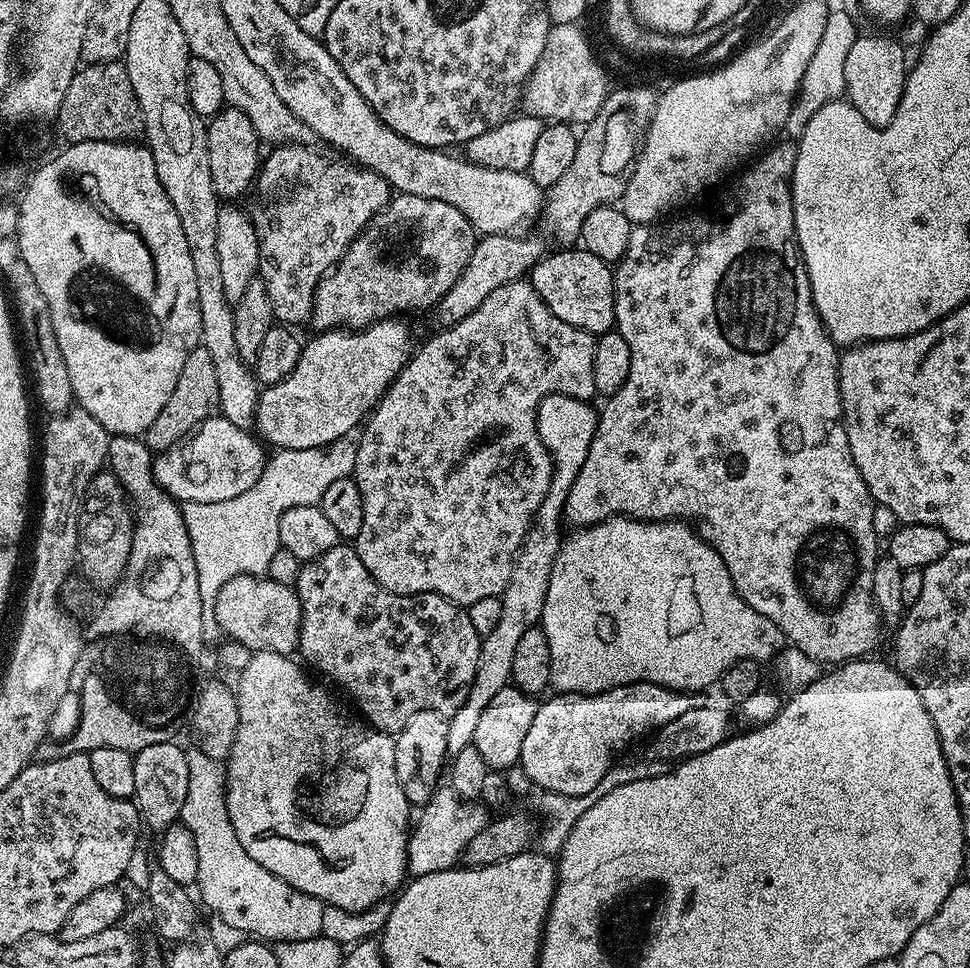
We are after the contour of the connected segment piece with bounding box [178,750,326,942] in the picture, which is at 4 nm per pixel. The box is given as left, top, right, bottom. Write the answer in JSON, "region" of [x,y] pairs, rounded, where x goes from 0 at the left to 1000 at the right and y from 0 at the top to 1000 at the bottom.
{"region":[[[201,775],[195,776],[193,782],[195,807],[184,847],[200,862],[200,875],[204,877],[201,916],[206,917],[205,933],[210,933],[222,949],[234,952],[241,961],[249,961],[253,968],[269,973],[307,973],[331,966],[335,962],[334,933],[320,924],[311,924],[311,919],[303,919],[303,915],[278,903],[274,895],[266,895],[266,890],[249,878],[249,870],[245,870],[245,862],[241,862],[233,837],[232,790]]]}

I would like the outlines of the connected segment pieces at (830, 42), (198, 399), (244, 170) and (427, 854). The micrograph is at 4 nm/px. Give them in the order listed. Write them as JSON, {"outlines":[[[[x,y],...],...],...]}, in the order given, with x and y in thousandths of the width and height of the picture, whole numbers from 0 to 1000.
{"outlines":[[[[855,7],[852,19],[852,31],[847,31],[847,43],[843,43],[843,50],[839,52],[839,58],[835,60],[835,66],[831,68],[831,76],[827,76],[825,94],[821,102],[816,104],[816,113],[812,119],[810,136],[813,142],[823,143],[829,137],[831,126],[839,122],[839,118],[847,110],[856,106],[857,103],[865,103],[871,98],[871,61],[885,38],[882,25],[878,17],[870,8]]],[[[207,357],[196,362],[192,366],[192,375],[188,377],[188,386],[184,386],[184,396],[175,407],[171,419],[163,427],[163,432],[155,436],[146,451],[149,459],[158,468],[172,467],[180,459],[198,449],[208,435],[227,426],[227,412],[225,411],[225,390],[221,387],[221,373],[216,365]]],[[[229,111],[223,119],[213,125],[214,142],[212,151],[216,159],[216,188],[221,188],[224,204],[239,209],[261,193],[264,179],[270,168],[270,146],[262,134],[258,122],[244,112]]],[[[465,812],[451,813],[443,829],[432,836],[433,844],[428,844],[421,865],[420,904],[428,907],[439,903],[452,903],[461,897],[469,897],[475,892],[485,866],[502,853],[505,839],[498,830],[480,826]]]]}

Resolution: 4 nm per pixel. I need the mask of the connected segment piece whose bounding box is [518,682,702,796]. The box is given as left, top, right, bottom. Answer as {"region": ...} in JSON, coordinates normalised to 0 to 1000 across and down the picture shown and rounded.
{"region":[[[663,705],[642,707],[633,713],[625,713],[611,719],[601,719],[595,715],[578,715],[566,718],[565,721],[562,727],[560,724],[554,730],[551,746],[546,746],[546,755],[538,765],[534,793],[544,801],[545,811],[553,813],[554,810],[554,815],[573,818],[576,822],[610,822],[618,815],[621,804],[632,793],[636,784],[635,777],[641,776],[646,769],[654,768],[659,760],[667,761],[675,757],[687,746],[695,746],[695,742],[707,738],[707,733],[715,733],[724,727],[721,718],[696,715],[687,709]]]}

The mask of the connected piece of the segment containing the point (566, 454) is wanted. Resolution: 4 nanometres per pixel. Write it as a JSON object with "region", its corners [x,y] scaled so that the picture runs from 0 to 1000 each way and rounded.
{"region":[[[571,406],[558,413],[553,425],[553,443],[569,471],[569,497],[567,506],[548,536],[548,544],[540,557],[540,563],[532,572],[530,589],[526,593],[526,601],[522,605],[518,622],[518,634],[513,637],[513,647],[505,651],[495,662],[493,676],[493,692],[489,696],[489,705],[480,717],[480,725],[464,741],[462,745],[462,776],[470,778],[489,762],[489,754],[497,743],[497,733],[513,718],[513,713],[525,710],[530,688],[530,671],[542,651],[554,648],[557,644],[559,626],[563,622],[563,610],[567,610],[567,589],[571,589],[573,574],[579,565],[577,541],[581,537],[581,520],[588,510],[588,502],[592,502],[592,494],[596,494],[596,486],[600,486],[600,477],[604,477],[604,469],[608,465],[608,457],[614,450],[615,423],[604,413],[588,411]]]}

